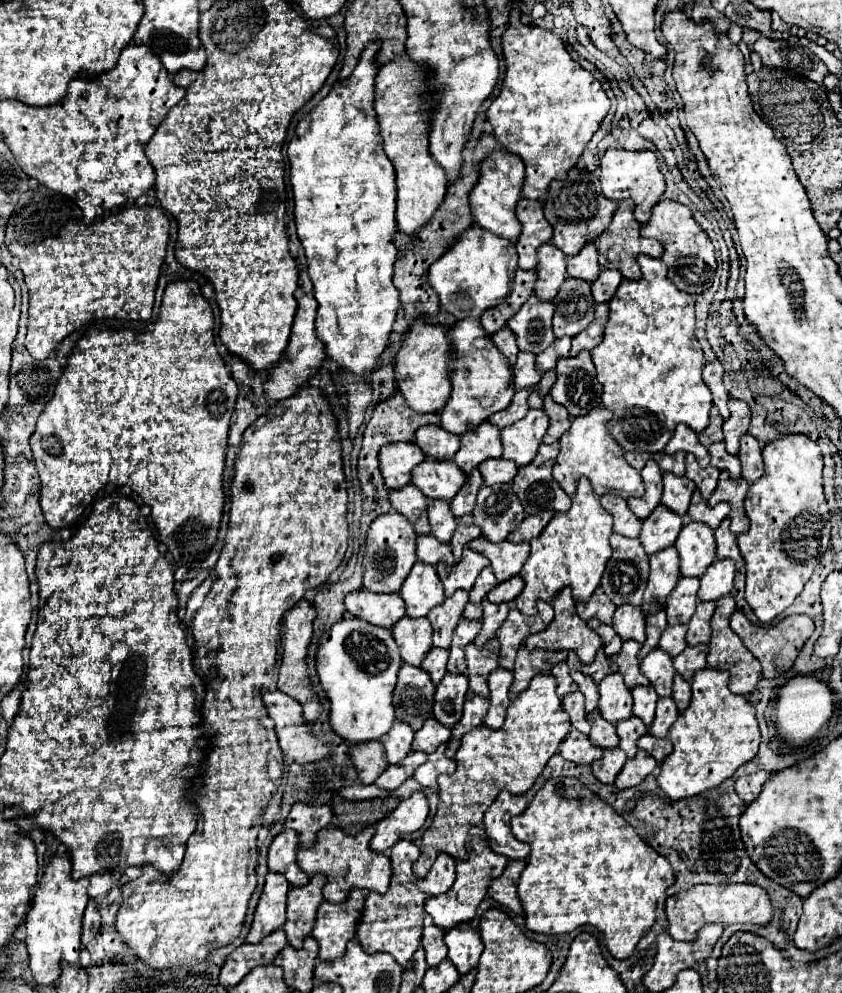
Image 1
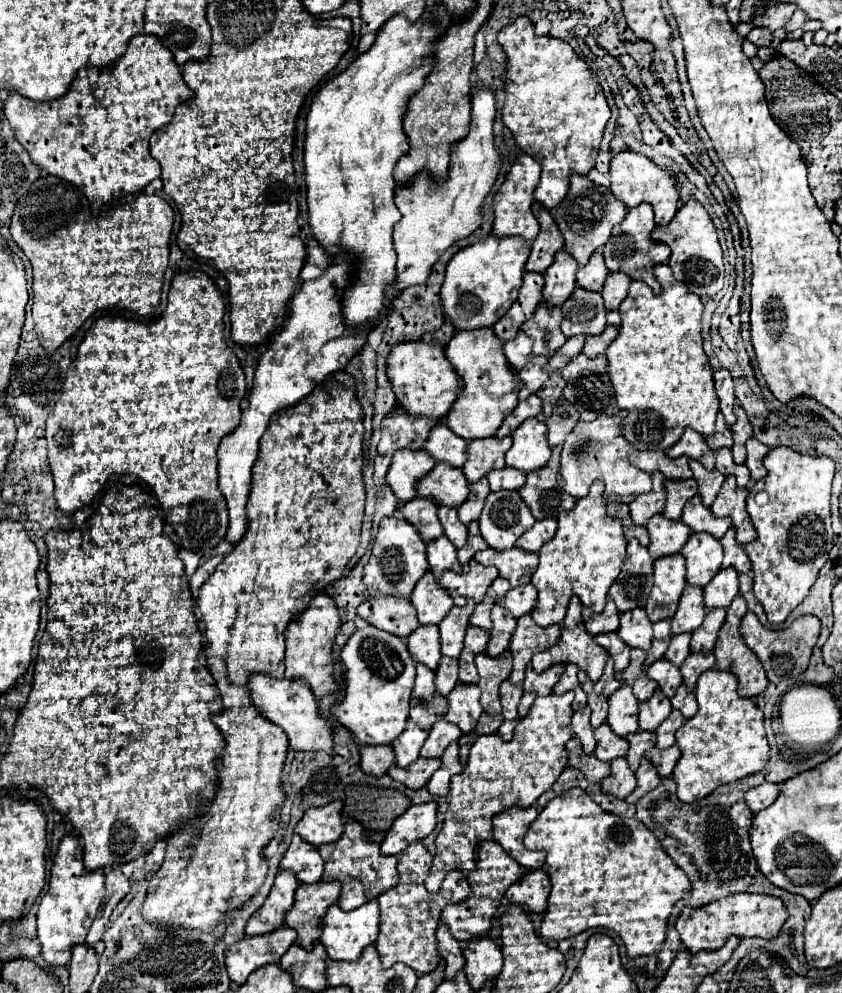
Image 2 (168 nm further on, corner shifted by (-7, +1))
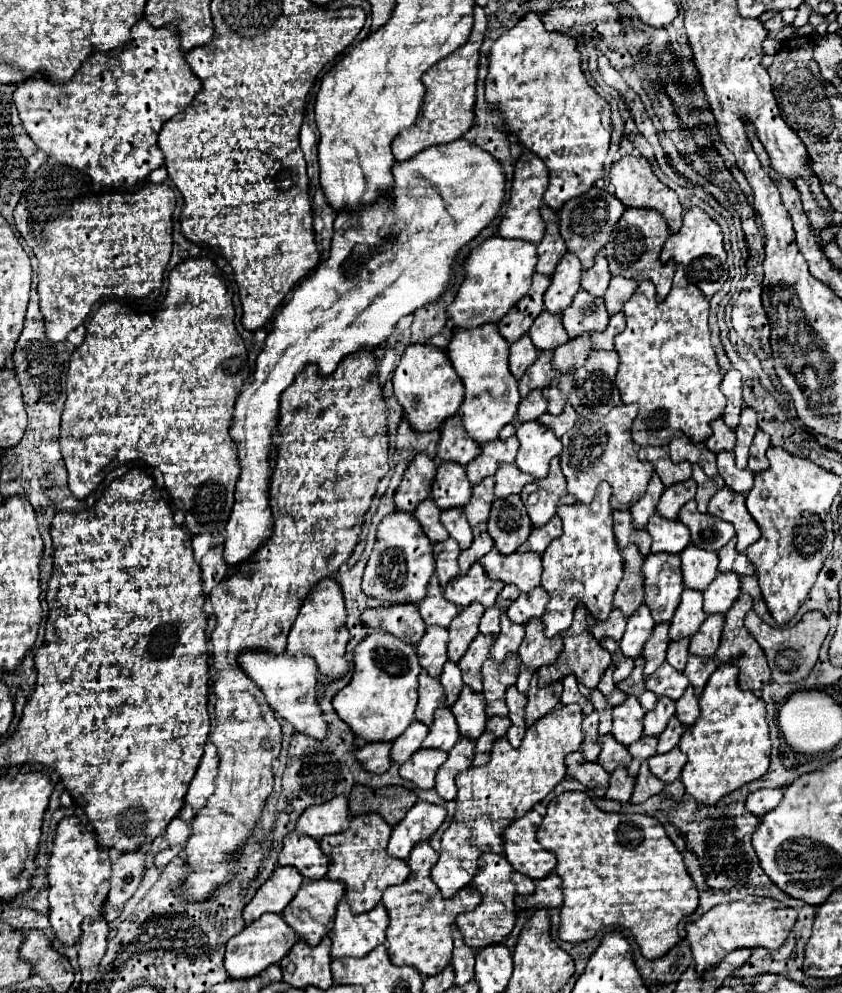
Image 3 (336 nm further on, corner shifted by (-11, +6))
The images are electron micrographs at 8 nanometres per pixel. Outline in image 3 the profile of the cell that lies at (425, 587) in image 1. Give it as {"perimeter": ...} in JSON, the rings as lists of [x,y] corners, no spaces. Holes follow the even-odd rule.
{"perimeter":[[[435,577],[427,587],[427,597],[419,601],[417,609],[427,625],[441,625],[441,627],[449,627],[453,617],[459,613],[459,607],[443,597],[443,589]]]}

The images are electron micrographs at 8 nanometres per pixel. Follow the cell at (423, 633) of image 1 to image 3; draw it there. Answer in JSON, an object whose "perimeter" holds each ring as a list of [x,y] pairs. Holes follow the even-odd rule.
{"perimeter":[[[431,625],[423,635],[423,641],[417,645],[421,667],[435,679],[441,675],[443,665],[447,661],[447,641],[449,641],[447,629]]]}

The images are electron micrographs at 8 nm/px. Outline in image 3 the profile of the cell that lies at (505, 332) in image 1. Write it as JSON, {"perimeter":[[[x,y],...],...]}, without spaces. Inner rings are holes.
{"perimeter":[[[523,335],[517,343],[513,343],[511,355],[509,355],[509,369],[511,369],[513,377],[521,379],[523,373],[527,371],[527,367],[535,363],[535,357],[537,357],[537,349],[527,335]]]}

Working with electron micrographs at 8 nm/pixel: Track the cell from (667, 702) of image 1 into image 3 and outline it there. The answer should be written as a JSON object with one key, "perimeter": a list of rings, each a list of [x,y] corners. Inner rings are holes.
{"perimeter":[[[671,717],[671,721],[669,721],[667,729],[659,735],[657,753],[667,753],[667,751],[671,751],[673,747],[677,747],[677,743],[679,743],[679,739],[681,739],[683,731],[685,731],[685,725],[681,725],[677,717]]]}

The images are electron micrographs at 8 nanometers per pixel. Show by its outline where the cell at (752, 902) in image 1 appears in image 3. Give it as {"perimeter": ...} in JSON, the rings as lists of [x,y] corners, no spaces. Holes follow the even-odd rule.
{"perimeter":[[[745,897],[741,901],[723,903],[709,909],[699,921],[687,925],[687,939],[691,943],[697,973],[713,969],[723,961],[727,953],[735,949],[755,949],[755,947],[779,949],[785,943],[795,921],[797,921],[795,909],[789,909],[775,899],[763,897]]]}

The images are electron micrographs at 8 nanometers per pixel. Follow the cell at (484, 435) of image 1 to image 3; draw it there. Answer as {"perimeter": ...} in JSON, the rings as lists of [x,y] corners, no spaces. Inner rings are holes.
{"perimeter":[[[509,437],[507,441],[495,439],[495,441],[483,443],[481,445],[481,455],[477,459],[473,459],[465,467],[469,481],[475,485],[475,483],[483,481],[485,477],[495,475],[495,471],[499,469],[499,465],[513,463],[515,455],[517,455],[517,447],[519,447],[517,437]]]}

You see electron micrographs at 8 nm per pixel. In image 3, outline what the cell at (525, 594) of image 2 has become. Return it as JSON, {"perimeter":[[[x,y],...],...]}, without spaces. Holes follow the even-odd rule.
{"perimeter":[[[543,587],[533,589],[531,593],[521,593],[509,607],[507,617],[519,625],[525,625],[529,619],[539,619],[545,613],[549,595]]]}

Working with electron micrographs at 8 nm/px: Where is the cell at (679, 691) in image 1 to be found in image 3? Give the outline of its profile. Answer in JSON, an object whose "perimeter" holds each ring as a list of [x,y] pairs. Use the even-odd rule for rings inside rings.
{"perimeter":[[[691,685],[687,687],[685,695],[677,701],[677,713],[675,713],[675,715],[677,715],[679,721],[683,721],[683,725],[687,725],[687,727],[697,721],[697,717],[699,717],[699,703],[697,703],[697,697],[693,695]]]}

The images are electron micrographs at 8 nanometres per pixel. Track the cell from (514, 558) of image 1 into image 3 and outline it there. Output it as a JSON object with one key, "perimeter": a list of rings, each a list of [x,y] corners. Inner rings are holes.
{"perimeter":[[[495,547],[479,559],[491,579],[513,583],[519,591],[529,593],[541,583],[541,557],[537,553],[501,555]]]}

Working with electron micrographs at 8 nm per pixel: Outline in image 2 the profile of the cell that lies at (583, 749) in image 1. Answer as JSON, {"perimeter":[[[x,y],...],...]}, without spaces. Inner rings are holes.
{"perimeter":[[[575,736],[567,744],[567,752],[569,752],[569,766],[579,768],[589,782],[599,782],[603,776],[609,774],[609,764],[599,762],[599,758],[595,758],[593,754],[583,754],[579,740]]]}

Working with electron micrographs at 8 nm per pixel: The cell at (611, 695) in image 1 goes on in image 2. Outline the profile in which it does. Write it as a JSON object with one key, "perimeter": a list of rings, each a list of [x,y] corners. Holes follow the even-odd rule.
{"perimeter":[[[621,686],[609,696],[609,716],[607,724],[619,736],[627,736],[639,730],[637,724],[637,698],[631,692],[631,686]]]}

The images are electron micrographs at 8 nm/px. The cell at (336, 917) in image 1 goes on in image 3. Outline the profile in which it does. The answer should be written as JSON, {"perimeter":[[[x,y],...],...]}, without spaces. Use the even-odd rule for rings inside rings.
{"perimeter":[[[343,899],[337,907],[333,929],[329,939],[333,941],[331,957],[365,957],[377,945],[385,943],[385,931],[389,927],[389,913],[383,903],[373,911],[355,915]]]}

